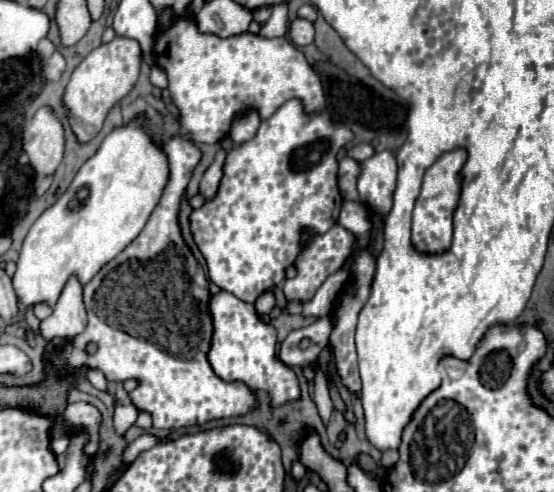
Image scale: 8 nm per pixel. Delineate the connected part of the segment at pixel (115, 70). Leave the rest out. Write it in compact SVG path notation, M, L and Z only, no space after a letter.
M115 37L111 43L103 43L93 49L73 71L71 81L63 93L63 105L67 109L69 125L79 143L91 141L103 127L103 121L111 107L131 93L137 83L141 65L141 49L135 39Z

